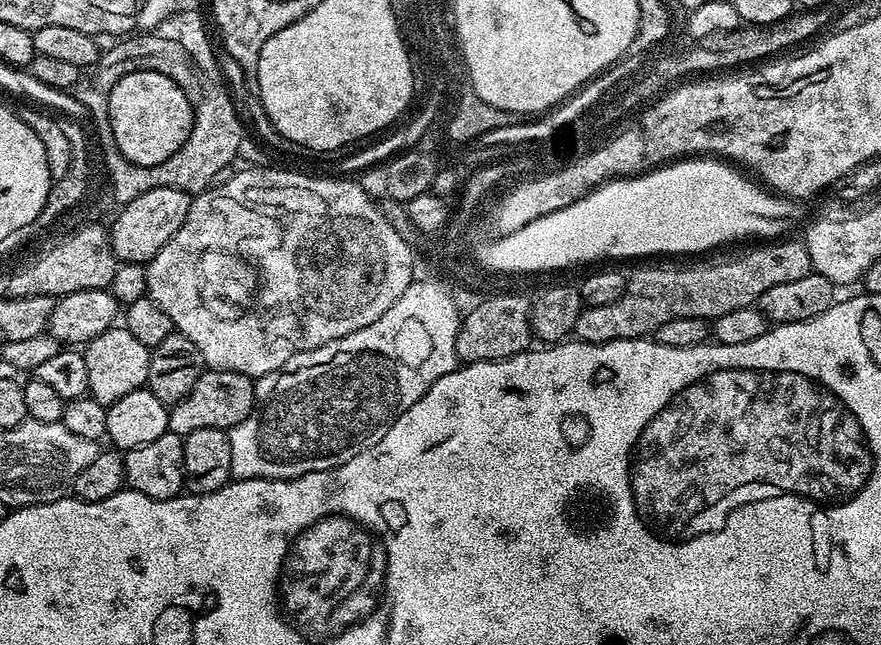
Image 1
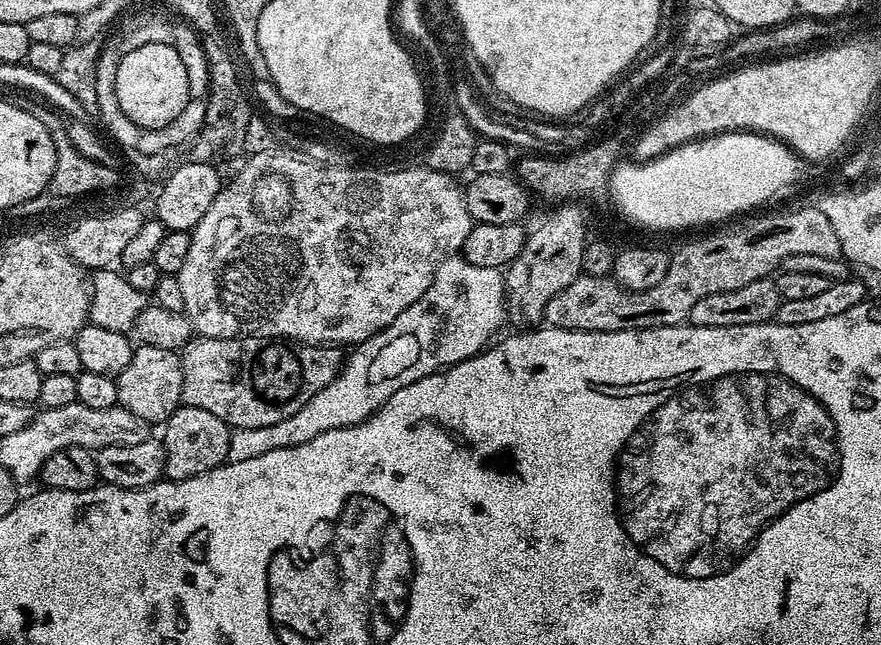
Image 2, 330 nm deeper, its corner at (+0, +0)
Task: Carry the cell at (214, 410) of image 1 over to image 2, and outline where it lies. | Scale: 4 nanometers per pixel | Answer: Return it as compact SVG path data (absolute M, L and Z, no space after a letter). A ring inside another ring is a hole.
M197 335L179 353L183 403L215 414L233 430L274 426L298 414L340 373L342 355L336 346L308 346L296 357L287 347L291 348L259 336L219 340Z

